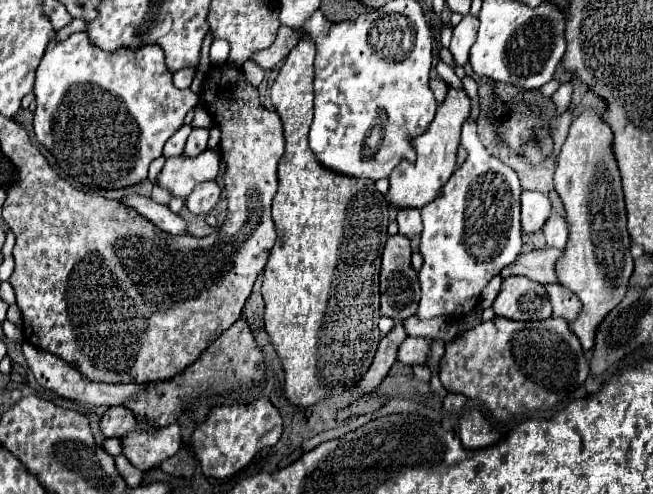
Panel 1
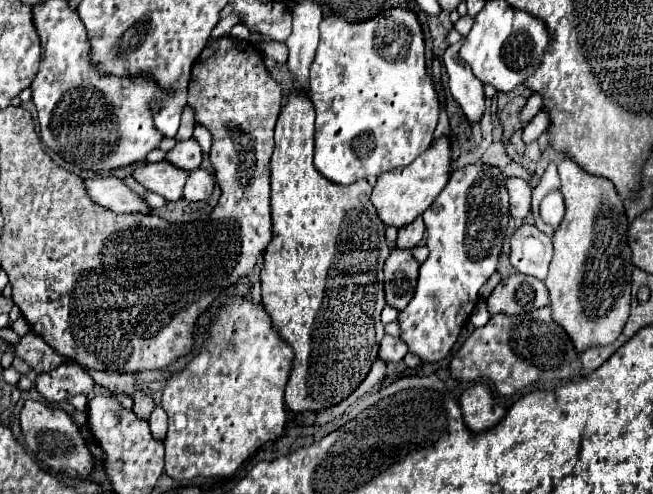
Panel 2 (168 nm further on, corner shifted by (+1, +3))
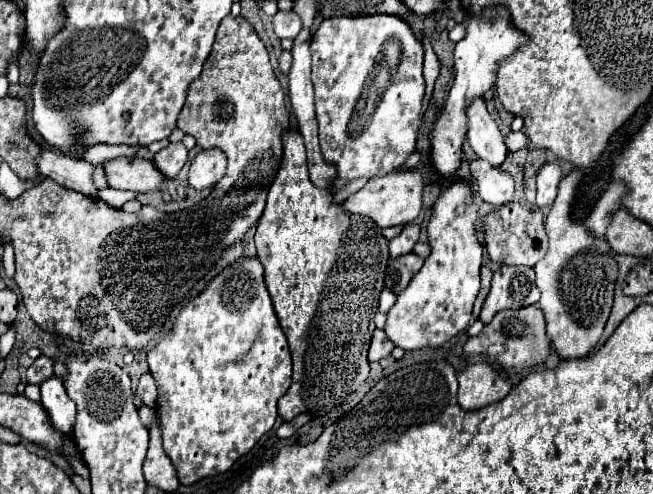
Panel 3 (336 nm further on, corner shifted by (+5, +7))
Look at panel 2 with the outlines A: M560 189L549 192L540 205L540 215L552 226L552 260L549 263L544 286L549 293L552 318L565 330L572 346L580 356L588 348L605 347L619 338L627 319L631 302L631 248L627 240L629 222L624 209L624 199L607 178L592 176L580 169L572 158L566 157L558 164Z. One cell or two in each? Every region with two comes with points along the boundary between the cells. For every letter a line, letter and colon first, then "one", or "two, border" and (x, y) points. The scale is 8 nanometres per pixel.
A: two, border (560, 189), (559, 191), (564, 201), (564, 212), (558, 226), (554, 229)

